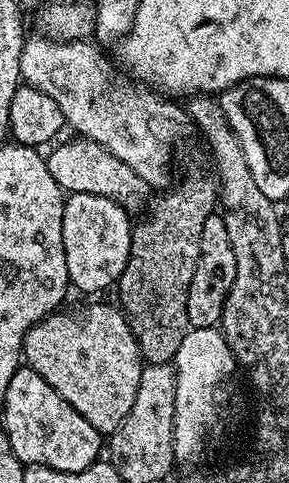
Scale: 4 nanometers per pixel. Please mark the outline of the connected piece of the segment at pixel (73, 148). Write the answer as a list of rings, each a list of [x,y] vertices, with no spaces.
[[[87,139],[72,140],[76,141],[61,140],[51,150],[53,153],[49,152],[46,157],[50,175],[54,175],[54,183],[58,183],[65,194],[102,195],[106,199],[118,202],[130,215],[136,215],[140,208],[145,208],[150,193],[146,179],[139,177],[130,167],[126,167],[126,163],[122,163],[122,159],[110,155],[110,151],[106,151],[98,143]]]

